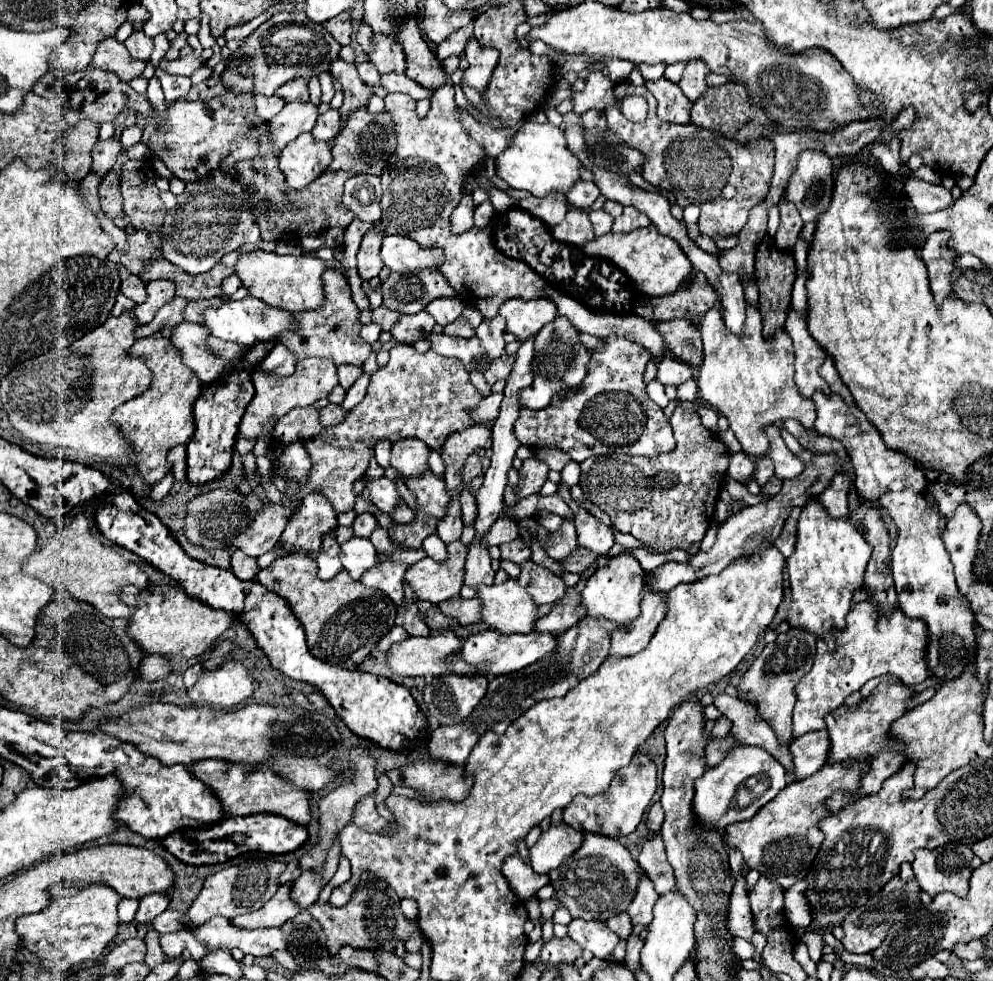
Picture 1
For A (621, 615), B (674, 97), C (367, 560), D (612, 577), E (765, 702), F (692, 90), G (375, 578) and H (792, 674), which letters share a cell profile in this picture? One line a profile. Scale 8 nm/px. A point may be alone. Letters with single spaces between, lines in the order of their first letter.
A D
B
C
E H
F
G

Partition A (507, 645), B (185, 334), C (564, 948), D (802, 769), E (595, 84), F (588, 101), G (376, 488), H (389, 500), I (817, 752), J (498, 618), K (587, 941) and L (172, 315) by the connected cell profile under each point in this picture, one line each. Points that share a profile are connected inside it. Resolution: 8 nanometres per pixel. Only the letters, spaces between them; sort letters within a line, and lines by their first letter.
A
B
C
D I
E F
G H
J
K
L

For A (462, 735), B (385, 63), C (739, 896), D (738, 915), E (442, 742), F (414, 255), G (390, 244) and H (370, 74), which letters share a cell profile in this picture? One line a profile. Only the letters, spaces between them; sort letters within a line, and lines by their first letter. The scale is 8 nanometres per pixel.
A E
B
C D
F G
H

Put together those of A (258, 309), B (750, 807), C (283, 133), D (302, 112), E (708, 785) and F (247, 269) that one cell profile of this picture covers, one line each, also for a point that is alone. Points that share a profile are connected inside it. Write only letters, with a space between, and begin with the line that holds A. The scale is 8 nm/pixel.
A
B E
C D
F

